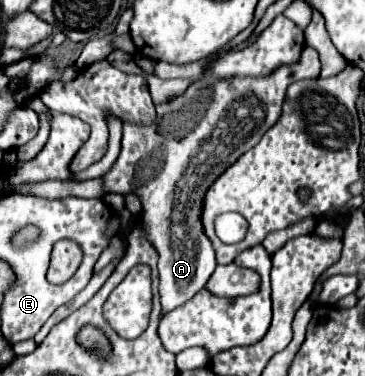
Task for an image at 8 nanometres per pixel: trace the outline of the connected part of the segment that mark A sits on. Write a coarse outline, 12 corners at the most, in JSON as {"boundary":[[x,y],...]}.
{"boundary":[[314,48],[270,78],[192,84],[124,122],[108,192],[134,192],[162,314],[212,276],[214,180],[278,122]]}

